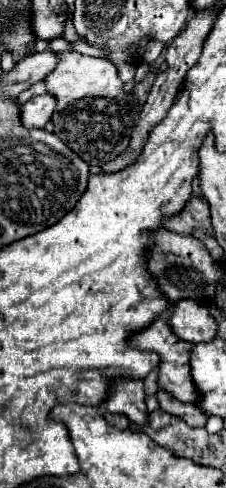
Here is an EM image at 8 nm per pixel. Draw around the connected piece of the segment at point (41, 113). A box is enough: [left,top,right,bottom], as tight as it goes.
[20,94,56,128]

